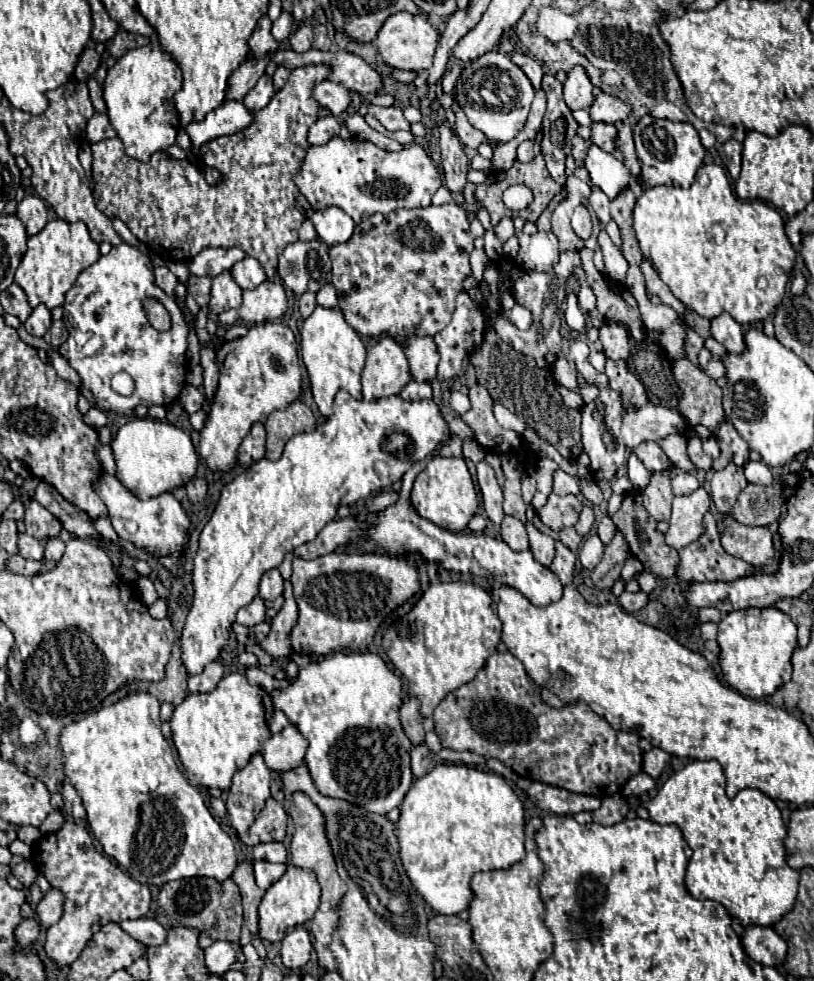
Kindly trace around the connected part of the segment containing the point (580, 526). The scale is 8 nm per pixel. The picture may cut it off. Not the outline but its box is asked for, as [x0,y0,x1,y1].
[575,505,593,537]

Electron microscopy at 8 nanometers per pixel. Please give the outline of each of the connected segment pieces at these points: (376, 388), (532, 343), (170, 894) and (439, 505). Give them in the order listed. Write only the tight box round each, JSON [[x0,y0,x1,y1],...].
[[361,337,411,401],[495,251,581,369],[159,877,243,943],[411,455,479,533]]

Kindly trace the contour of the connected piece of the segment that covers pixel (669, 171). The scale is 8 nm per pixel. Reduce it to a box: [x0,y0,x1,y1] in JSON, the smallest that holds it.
[635,115,705,187]

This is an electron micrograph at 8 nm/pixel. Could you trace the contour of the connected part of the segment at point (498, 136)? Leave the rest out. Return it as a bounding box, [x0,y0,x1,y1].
[455,51,533,141]

